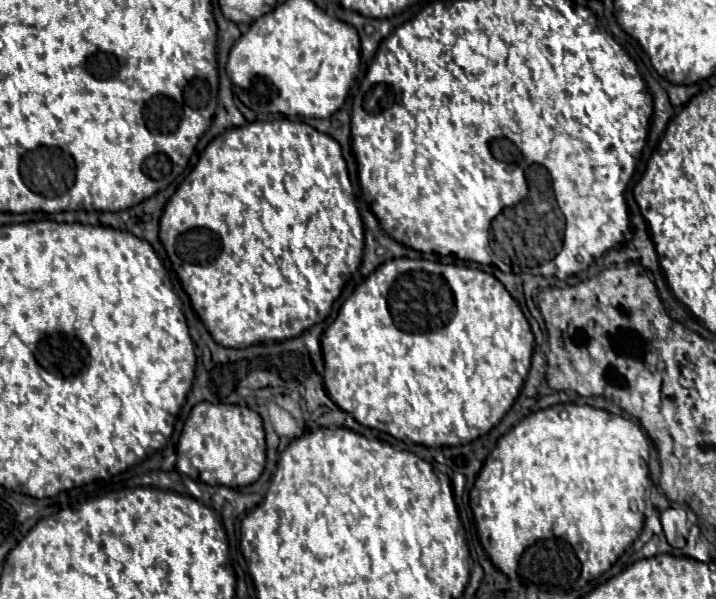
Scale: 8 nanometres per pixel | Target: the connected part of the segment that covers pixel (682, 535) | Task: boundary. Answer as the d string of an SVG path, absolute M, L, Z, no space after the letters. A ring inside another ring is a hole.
M670 507L661 513L660 521L667 542L673 548L681 548L688 533L686 510Z

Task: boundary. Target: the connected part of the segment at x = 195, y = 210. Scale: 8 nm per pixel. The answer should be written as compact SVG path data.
M279 117L272 121L255 121L240 128L226 130L206 146L194 170L184 178L184 182L178 186L164 208L164 214L160 218L160 240L166 248L174 272L178 274L186 294L190 296L196 314L208 328L214 342L226 348L244 348L266 340L288 340L322 322L330 314L334 300L340 296L344 282L360 266L364 250L364 228L354 202L352 184L348 180L348 170L340 152L340 144L332 136L318 132L306 122L290 122L285 117Z

